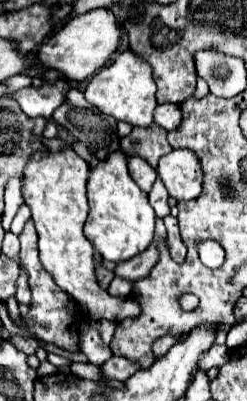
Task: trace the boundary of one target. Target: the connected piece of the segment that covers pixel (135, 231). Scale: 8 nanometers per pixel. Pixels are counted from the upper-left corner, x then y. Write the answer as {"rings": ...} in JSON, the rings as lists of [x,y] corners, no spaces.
{"rings":[[[124,151],[110,153],[90,171],[86,181],[90,213],[84,225],[84,235],[104,259],[116,263],[132,259],[154,241],[154,209],[148,203],[148,195],[130,177],[126,163],[128,157]]]}

